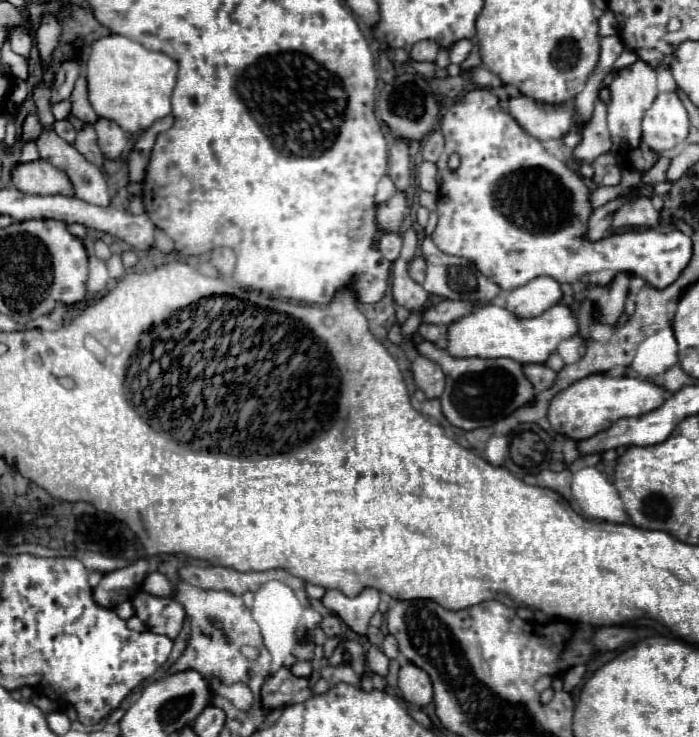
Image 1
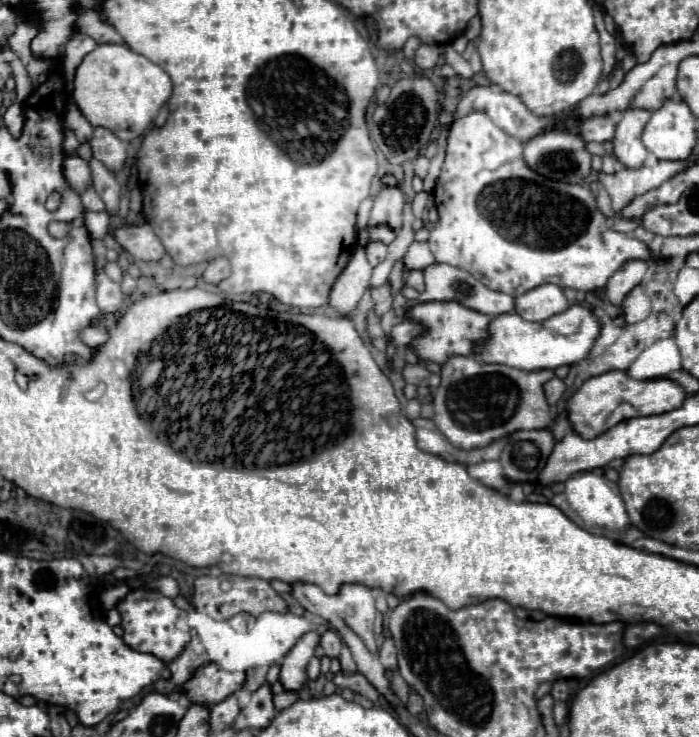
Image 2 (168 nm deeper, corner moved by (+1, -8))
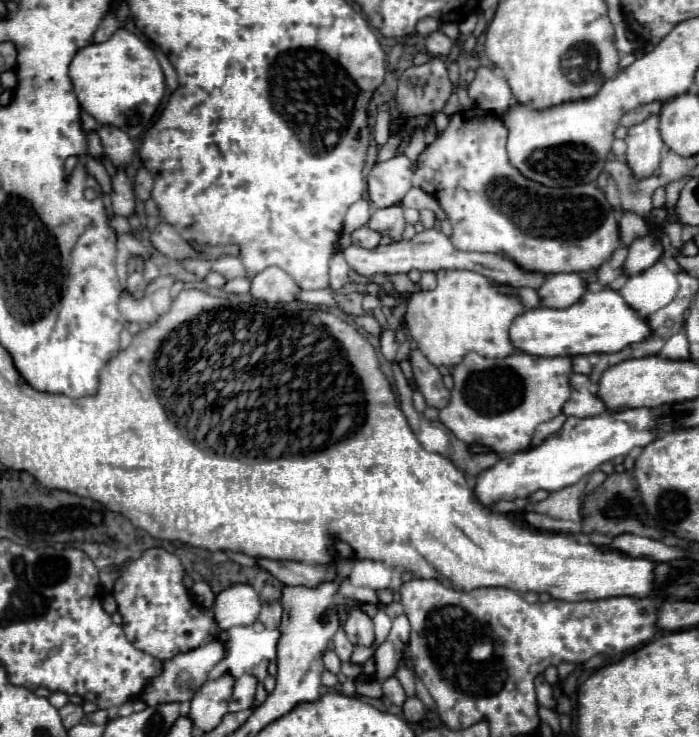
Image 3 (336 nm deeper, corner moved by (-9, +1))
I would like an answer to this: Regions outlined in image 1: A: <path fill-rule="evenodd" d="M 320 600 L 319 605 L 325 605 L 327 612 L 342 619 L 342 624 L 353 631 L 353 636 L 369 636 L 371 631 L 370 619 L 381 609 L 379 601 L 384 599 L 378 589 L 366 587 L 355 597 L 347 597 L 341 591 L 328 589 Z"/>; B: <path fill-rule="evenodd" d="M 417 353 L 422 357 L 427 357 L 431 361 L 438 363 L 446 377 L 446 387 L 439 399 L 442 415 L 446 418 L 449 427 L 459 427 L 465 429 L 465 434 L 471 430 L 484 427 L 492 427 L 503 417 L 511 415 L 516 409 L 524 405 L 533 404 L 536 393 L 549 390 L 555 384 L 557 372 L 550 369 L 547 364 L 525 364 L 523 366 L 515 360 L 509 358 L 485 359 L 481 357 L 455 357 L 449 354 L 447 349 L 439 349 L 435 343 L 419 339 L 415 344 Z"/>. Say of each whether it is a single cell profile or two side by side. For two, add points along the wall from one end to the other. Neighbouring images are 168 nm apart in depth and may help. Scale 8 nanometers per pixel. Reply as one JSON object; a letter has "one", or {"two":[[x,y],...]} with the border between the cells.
{"A":"one","B":{"two":[[524,366],[522,371],[536,392]]}}

